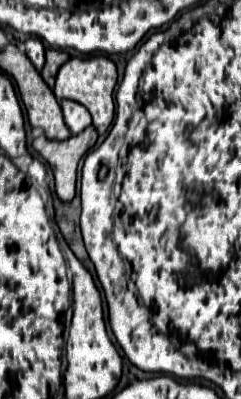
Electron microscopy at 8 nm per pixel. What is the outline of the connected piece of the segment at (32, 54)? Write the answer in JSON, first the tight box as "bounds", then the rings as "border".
{"bounds":[25,38,45,70],"border":[[[29,38],[27,42],[25,42],[25,54],[27,54],[27,58],[33,62],[33,66],[37,68],[37,70],[41,70],[43,68],[43,64],[45,64],[45,46],[43,46],[43,42],[39,40],[39,38]]]}

